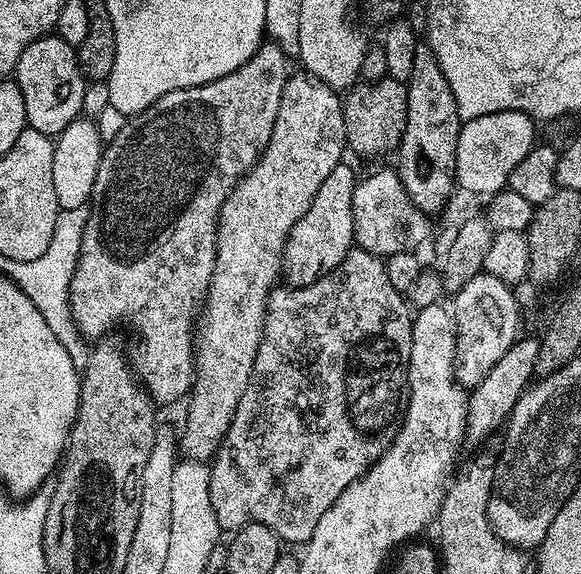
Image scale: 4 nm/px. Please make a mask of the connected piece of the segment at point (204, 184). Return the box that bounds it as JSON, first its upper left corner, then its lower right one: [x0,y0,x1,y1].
[69,43,287,407]

